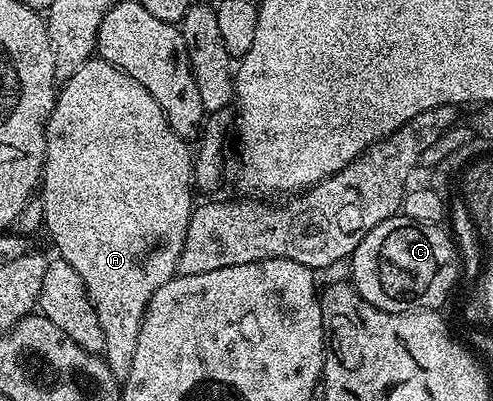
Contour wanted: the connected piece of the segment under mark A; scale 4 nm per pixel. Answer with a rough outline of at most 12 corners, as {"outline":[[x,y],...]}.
{"outline":[[92,56],[58,87],[43,222],[128,378],[176,277],[193,150]]}

